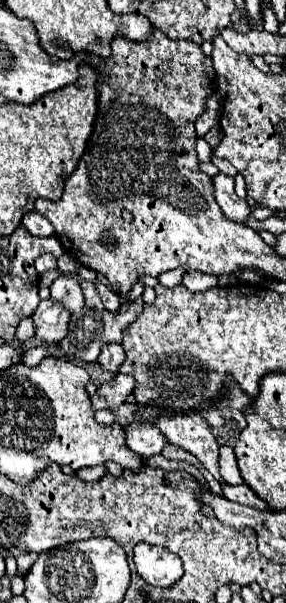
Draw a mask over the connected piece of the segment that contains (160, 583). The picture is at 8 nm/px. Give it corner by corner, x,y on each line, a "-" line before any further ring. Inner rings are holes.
148,543
134,547
134,565
136,573
152,587
172,587
184,575
178,555

